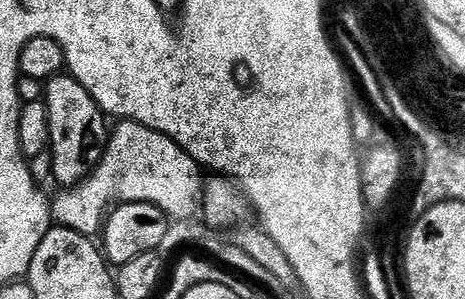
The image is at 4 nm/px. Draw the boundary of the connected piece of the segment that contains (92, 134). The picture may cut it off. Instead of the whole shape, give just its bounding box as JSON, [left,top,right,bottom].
[43,73,111,189]

